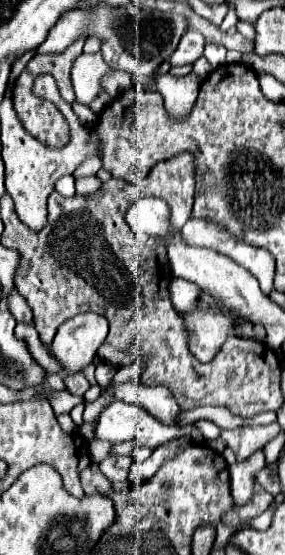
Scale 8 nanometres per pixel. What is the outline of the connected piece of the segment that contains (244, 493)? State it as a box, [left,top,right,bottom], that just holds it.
[229,451,265,505]

